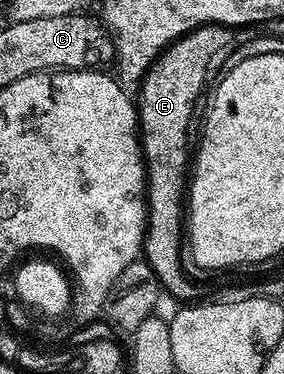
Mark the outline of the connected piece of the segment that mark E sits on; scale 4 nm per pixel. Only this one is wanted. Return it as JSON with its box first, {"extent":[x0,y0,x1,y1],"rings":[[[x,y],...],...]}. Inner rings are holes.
{"extent":[137,23,253,301],"rings":[[[211,23],[182,35],[156,57],[141,80],[143,88],[137,95],[137,130],[145,164],[145,202],[147,230],[143,233],[142,258],[153,269],[160,288],[179,301],[199,301],[203,291],[185,270],[185,188],[189,183],[187,130],[191,127],[191,103],[199,99],[211,66],[228,49],[253,37],[247,29],[222,27]]]}

